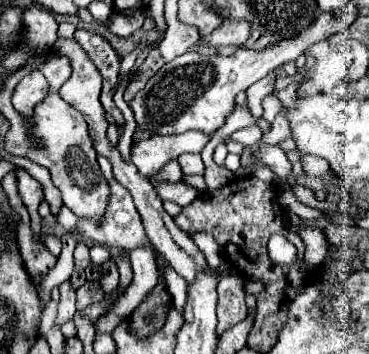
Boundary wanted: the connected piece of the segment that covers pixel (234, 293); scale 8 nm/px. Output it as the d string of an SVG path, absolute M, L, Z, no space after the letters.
M219 275L219 303L217 303L217 333L241 323L247 317L247 303L243 293L243 279L239 275Z

